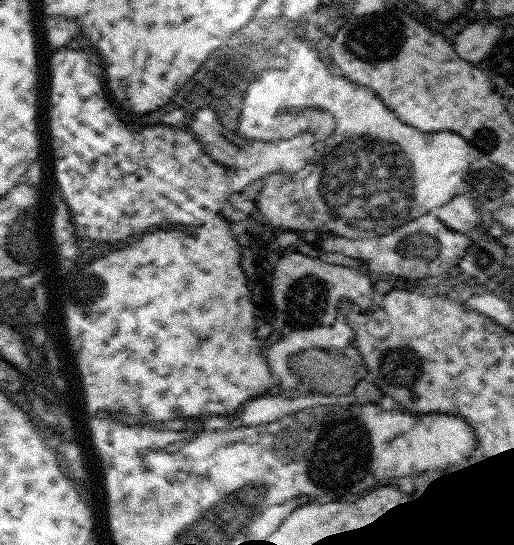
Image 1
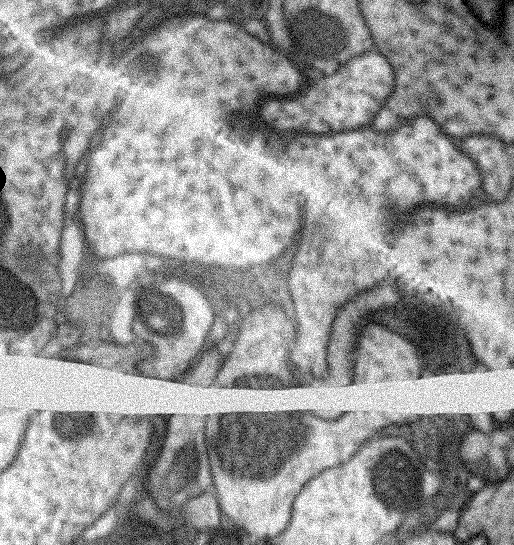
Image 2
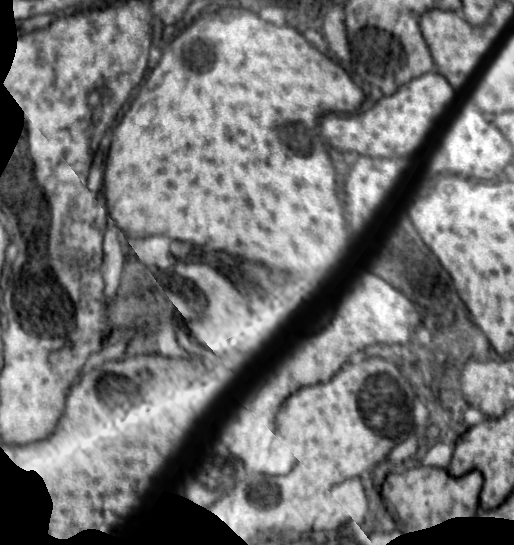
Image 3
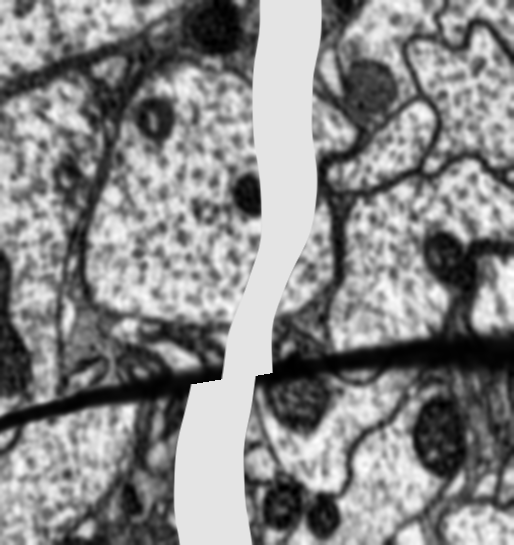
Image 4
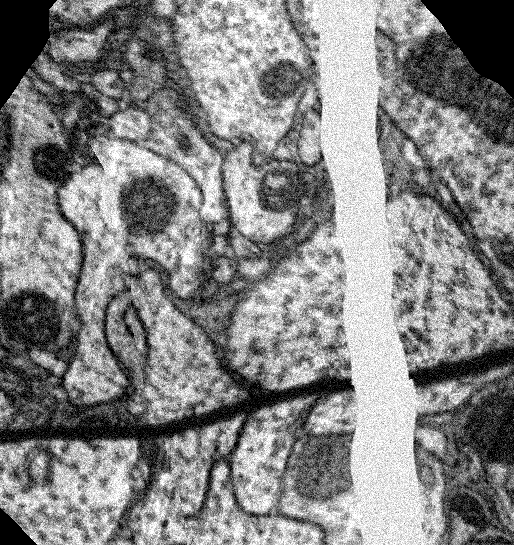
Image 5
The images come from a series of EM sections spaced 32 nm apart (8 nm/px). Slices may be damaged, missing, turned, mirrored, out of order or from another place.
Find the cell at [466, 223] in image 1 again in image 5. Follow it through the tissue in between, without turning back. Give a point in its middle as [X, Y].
[130, 125]

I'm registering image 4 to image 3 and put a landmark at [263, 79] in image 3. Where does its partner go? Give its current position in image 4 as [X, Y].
[214, 135]

